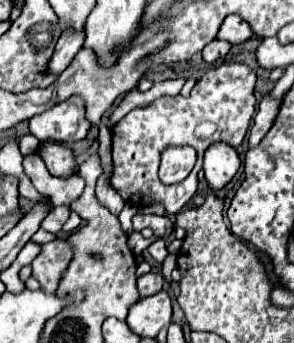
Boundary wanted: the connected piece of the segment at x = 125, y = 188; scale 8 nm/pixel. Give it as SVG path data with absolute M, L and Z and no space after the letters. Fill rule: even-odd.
M222 64L208 70L194 86L188 98L184 96L160 96L148 108L132 110L120 124L112 130L112 158L114 174L112 186L122 196L122 200L136 208L144 208L150 202L162 202L170 216L178 214L194 196L198 188L198 172L202 170L202 156L214 142L224 142L238 148L248 132L250 120L254 116L254 84L256 70L246 64ZM166 146L194 146L198 152L198 162L190 176L180 184L166 186L158 178L160 152Z

